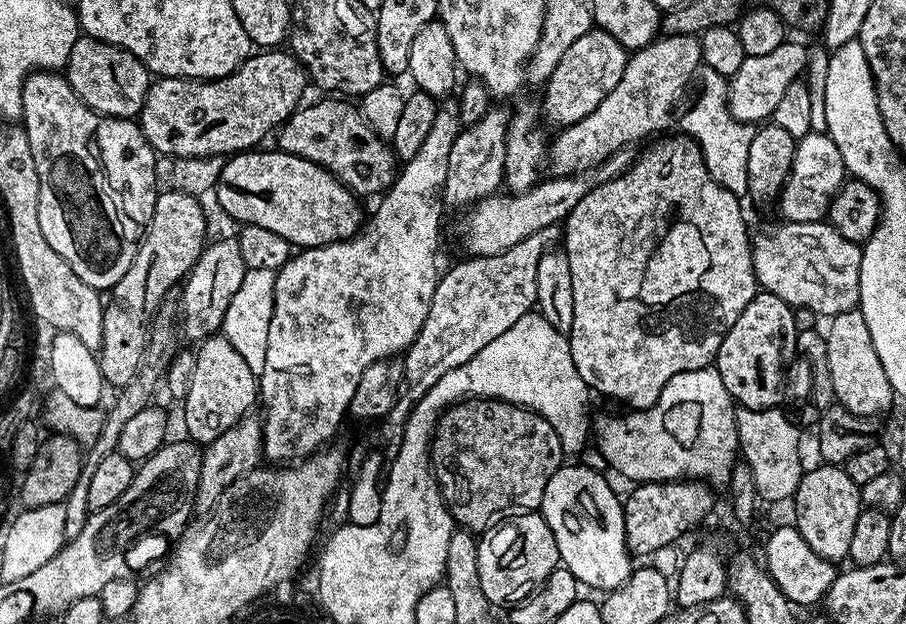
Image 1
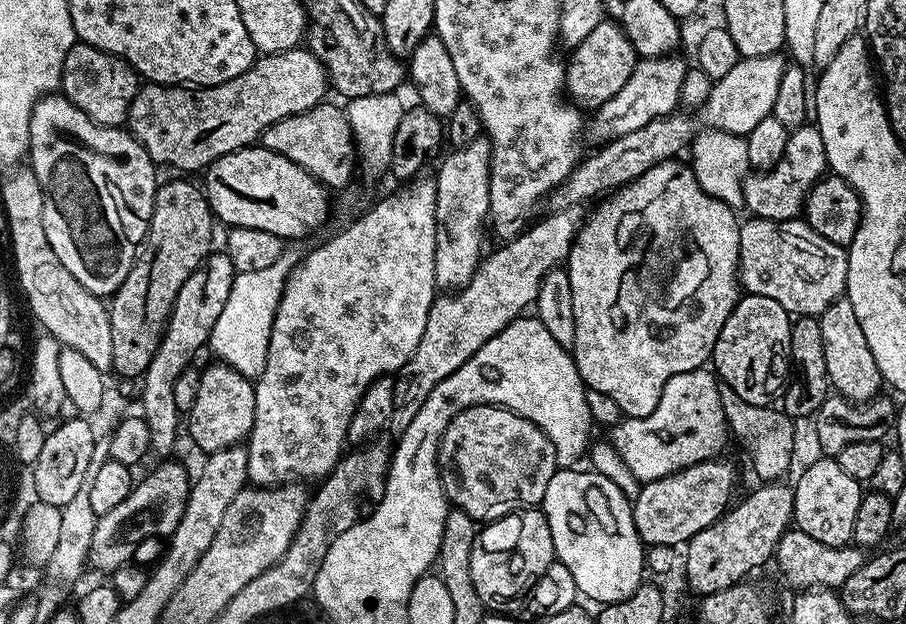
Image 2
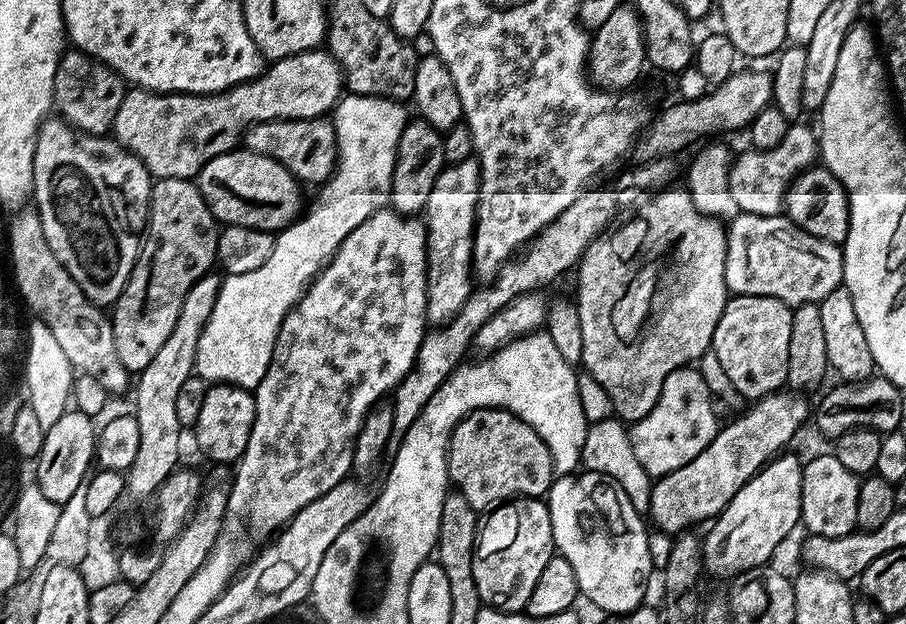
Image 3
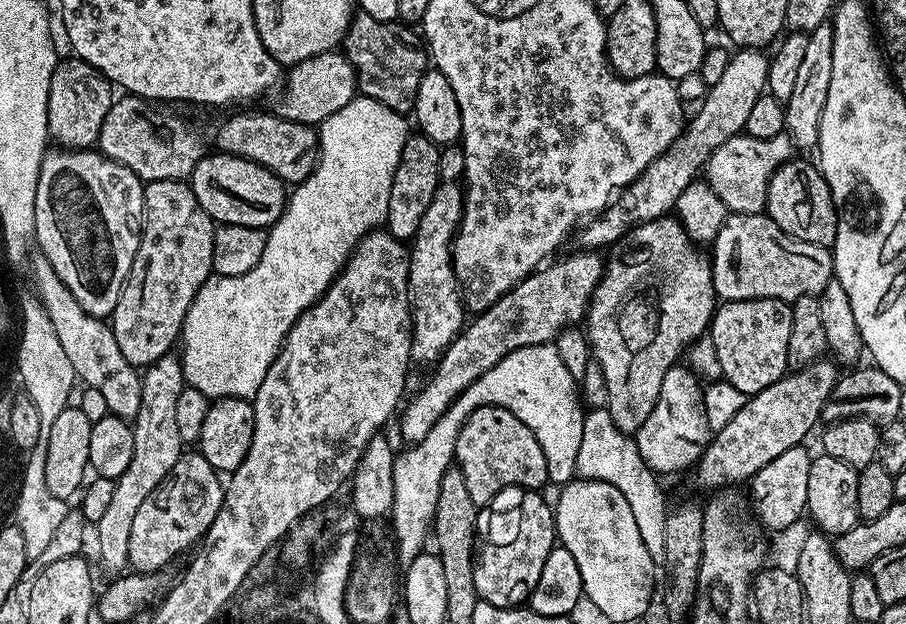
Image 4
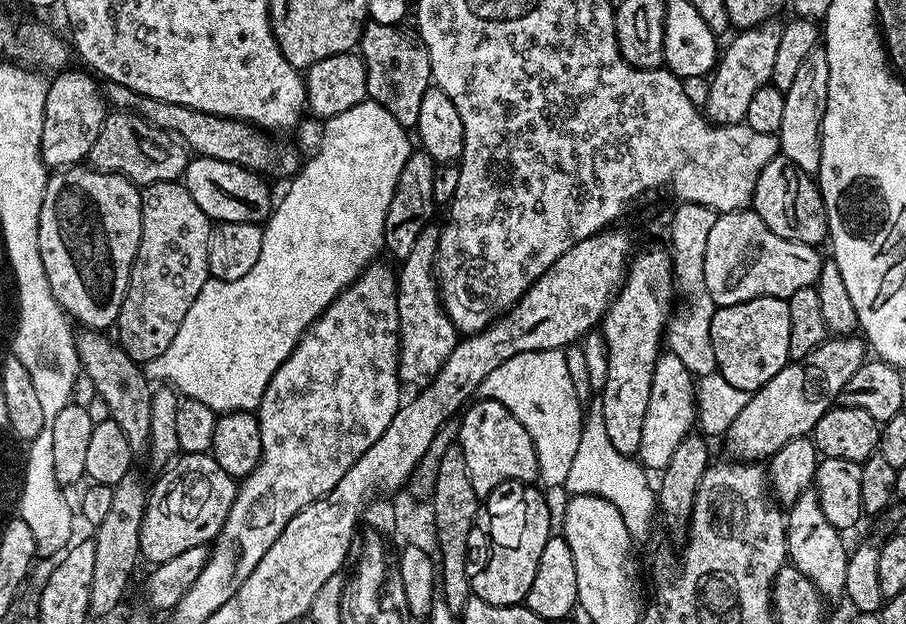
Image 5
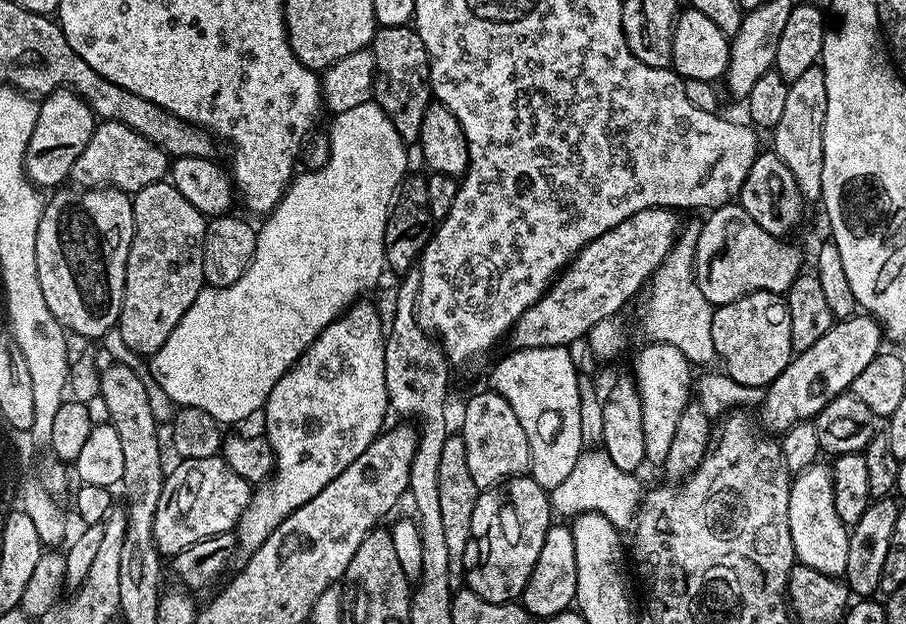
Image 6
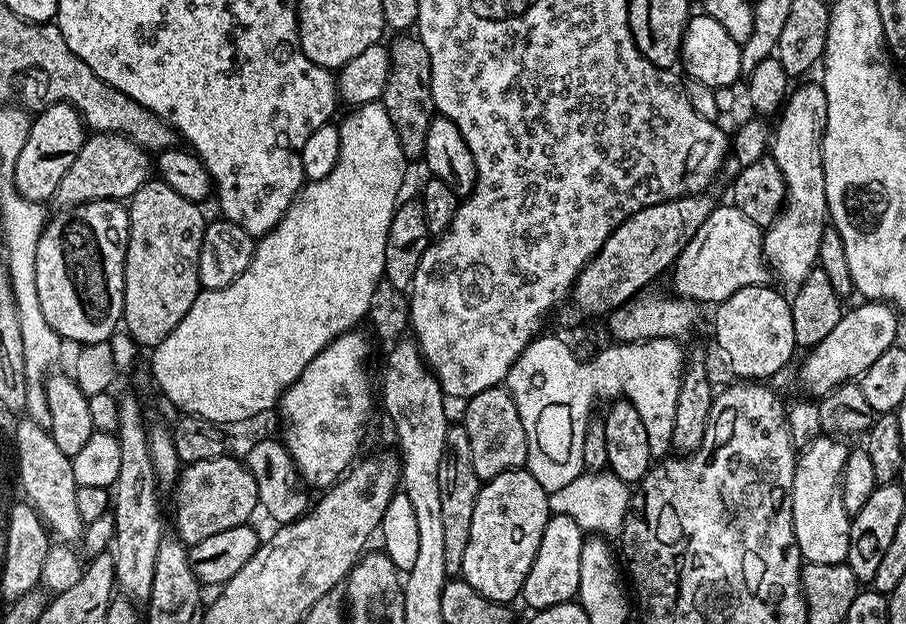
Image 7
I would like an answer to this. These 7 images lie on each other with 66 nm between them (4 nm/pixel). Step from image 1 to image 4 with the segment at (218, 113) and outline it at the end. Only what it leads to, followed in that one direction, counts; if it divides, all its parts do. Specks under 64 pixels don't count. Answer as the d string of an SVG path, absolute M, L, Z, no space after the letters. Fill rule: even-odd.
M333 50L306 58L306 62L291 65L286 72L288 89L280 96L280 105L274 108L275 115L299 124L319 126L330 114L338 114L346 102L358 95L356 71L343 51ZM124 94L113 99L98 141L98 151L126 166L135 176L147 182L150 180L187 181L194 166L206 155L206 148L200 136L180 116L163 112L163 107L142 96Z

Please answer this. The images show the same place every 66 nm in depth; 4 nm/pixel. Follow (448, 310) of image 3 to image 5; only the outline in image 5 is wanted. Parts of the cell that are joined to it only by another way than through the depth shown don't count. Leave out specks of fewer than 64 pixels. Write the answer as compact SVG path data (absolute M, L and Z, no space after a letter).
M429 226L418 234L410 254L399 265L396 278L396 301L400 319L400 353L398 354L398 374L401 385L417 384L423 389L442 369L446 358L454 350L458 333L444 312L440 303L440 289L436 275L436 251L440 241L440 228Z

